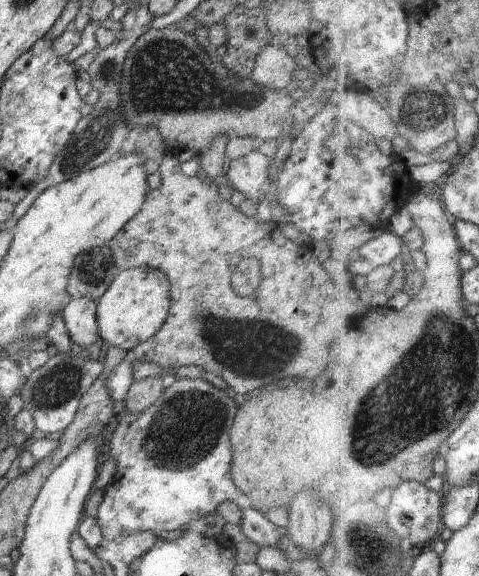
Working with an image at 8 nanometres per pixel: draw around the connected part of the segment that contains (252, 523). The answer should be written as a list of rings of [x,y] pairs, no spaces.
[[[252,507],[241,508],[240,527],[244,535],[260,547],[277,547],[280,537],[287,533],[285,528],[272,524],[267,516]]]

